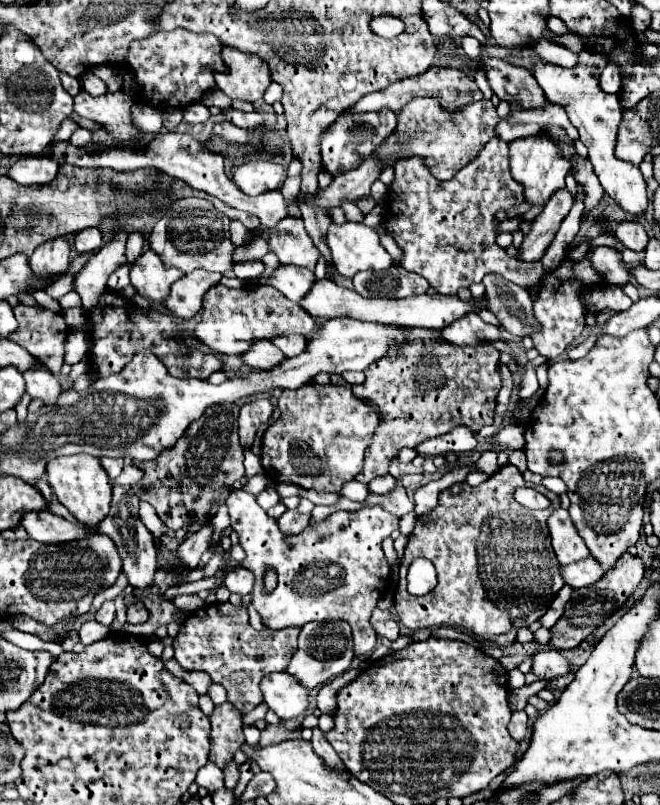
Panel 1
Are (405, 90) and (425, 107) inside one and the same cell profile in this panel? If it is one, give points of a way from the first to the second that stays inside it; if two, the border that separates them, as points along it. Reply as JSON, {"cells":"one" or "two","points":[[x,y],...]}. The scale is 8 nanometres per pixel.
{"cells":"two","points":[[397,115],[401,113],[406,103],[419,98],[432,98],[440,103],[440,107],[446,111],[457,111],[460,107],[479,100]]}

